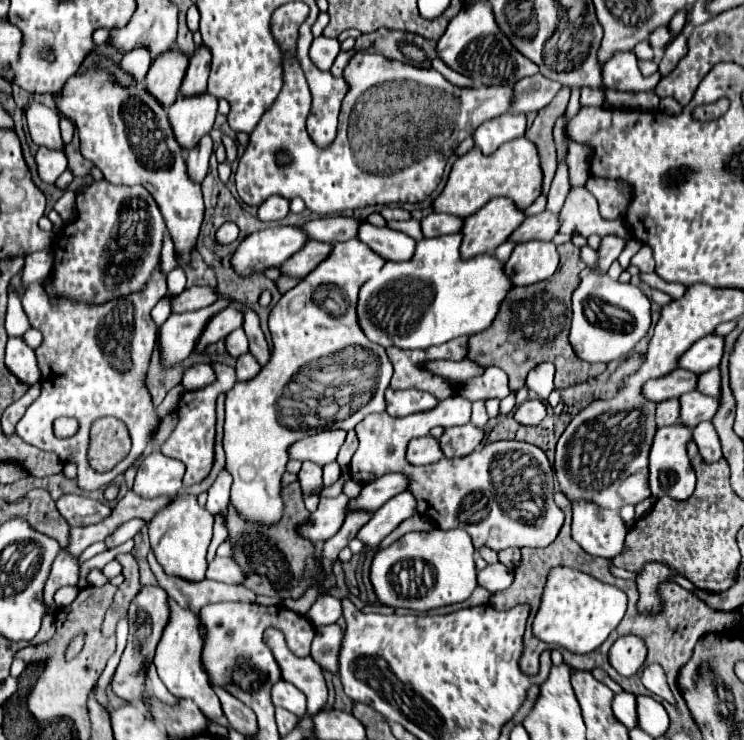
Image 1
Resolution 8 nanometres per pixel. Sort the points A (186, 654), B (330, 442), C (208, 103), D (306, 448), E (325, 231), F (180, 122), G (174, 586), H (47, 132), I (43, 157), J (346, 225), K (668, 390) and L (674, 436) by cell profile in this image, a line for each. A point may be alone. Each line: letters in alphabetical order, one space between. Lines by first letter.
A
B D
C F
E J
G
H
I
K
L

